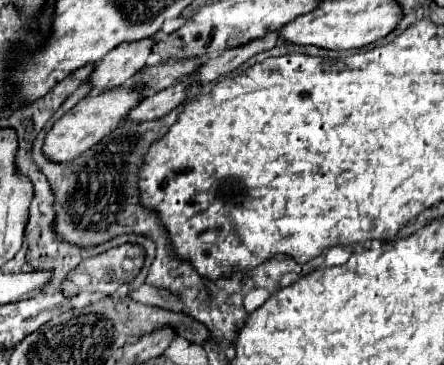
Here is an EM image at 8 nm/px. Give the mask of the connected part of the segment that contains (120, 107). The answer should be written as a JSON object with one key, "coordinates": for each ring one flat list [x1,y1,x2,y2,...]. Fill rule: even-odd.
{"coordinates":[[121,86,121,88,115,88,115,90,105,90,101,94,83,98,73,110,69,110,61,120,57,120,53,124,53,128,49,130,49,134,45,136,45,144,43,144,45,156,55,160,55,162,75,160,79,154,83,154,85,150,89,150,95,144,99,144,107,134,115,132,115,128,119,128,123,124,127,114,141,100,143,100,141,90,135,90,133,86,127,86,127,88]]}

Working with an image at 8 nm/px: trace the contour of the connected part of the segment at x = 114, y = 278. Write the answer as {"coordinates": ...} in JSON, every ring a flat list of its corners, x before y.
{"coordinates":[[123,244,123,246,115,246,103,254,97,254,93,258,87,258,85,262,81,262,75,270,71,270,63,282,65,294,73,296,79,292,89,292,89,294,113,294,121,284,129,284,139,270,143,268,145,262,145,250,143,246,135,246,135,244]]}

